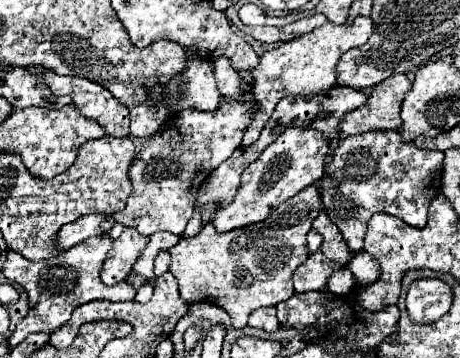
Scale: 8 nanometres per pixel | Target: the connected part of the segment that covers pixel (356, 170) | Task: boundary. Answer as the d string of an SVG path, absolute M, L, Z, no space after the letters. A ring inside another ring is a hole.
M377 130L343 138L333 160L325 166L319 184L321 202L333 224L341 230L349 248L359 252L373 214L385 212L401 218L409 226L423 228L427 224L427 208L431 196L441 192L443 152L419 150L413 142L403 142L395 130Z

